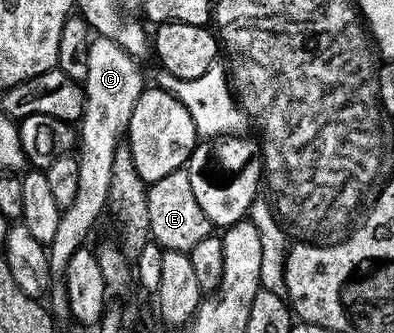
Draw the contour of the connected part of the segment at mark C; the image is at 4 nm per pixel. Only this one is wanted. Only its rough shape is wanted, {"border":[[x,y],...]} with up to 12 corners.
{"border":[[91,38],[80,186],[48,244],[48,303],[69,312],[72,253],[110,202],[112,161],[144,90],[139,60]]}

